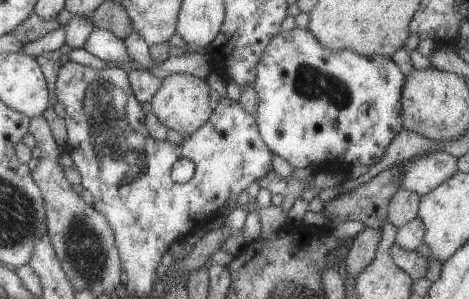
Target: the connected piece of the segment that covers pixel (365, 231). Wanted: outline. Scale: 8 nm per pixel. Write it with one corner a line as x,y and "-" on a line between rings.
363,226
361,231
352,237
352,244
344,259
346,271
355,277
374,258
381,232
379,228

